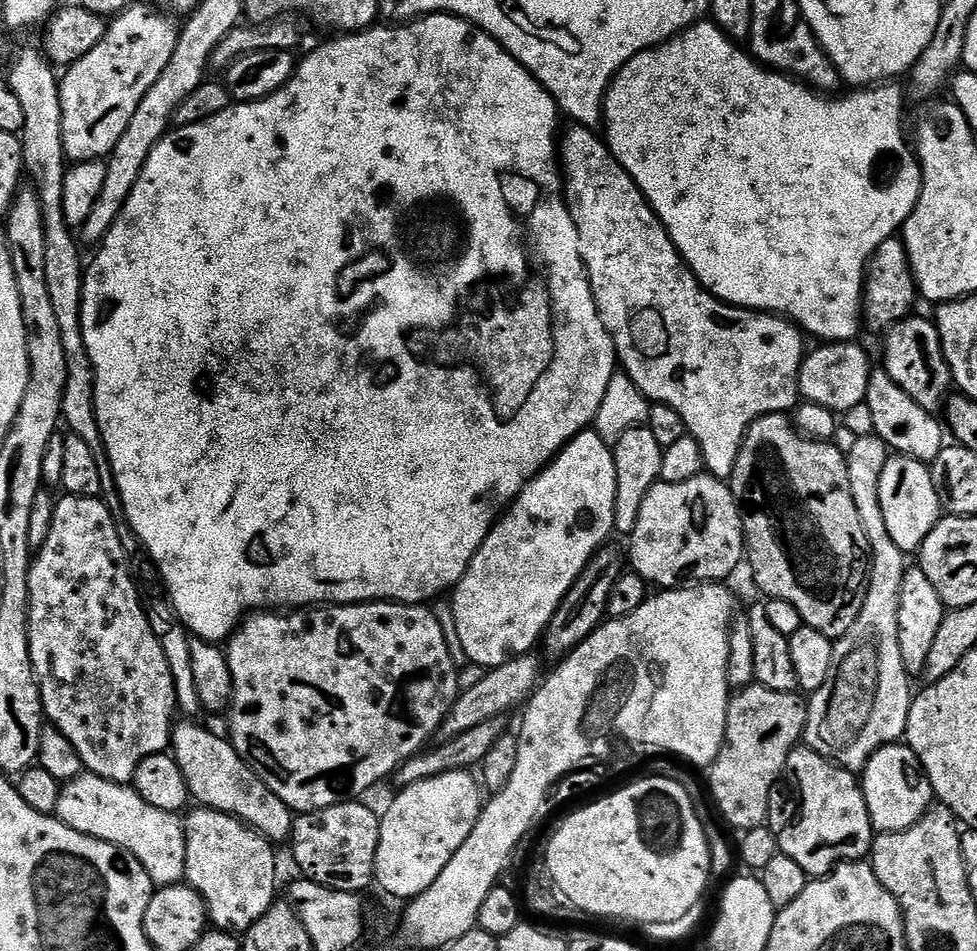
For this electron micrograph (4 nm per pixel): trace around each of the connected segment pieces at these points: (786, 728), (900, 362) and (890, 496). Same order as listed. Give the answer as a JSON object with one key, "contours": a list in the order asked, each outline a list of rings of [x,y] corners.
{"contours":[[[[752,683],[748,688],[741,688],[729,699],[728,713],[726,714],[726,734],[724,735],[724,744],[720,748],[718,758],[710,765],[710,771],[712,772],[706,776],[706,784],[710,789],[711,799],[714,801],[715,807],[718,809],[719,815],[723,817],[725,821],[729,820],[734,827],[740,828],[739,830],[747,830],[749,828],[759,828],[765,823],[764,820],[768,816],[768,803],[772,800],[772,787],[780,780],[780,775],[785,775],[788,759],[790,754],[801,743],[804,735],[804,727],[808,725],[808,700],[803,695],[796,692],[783,692],[782,690],[770,690],[766,686],[761,684]]],[[[913,314],[887,329],[885,336],[888,337],[884,340],[883,371],[888,372],[892,381],[902,386],[902,390],[906,390],[906,394],[910,394],[918,406],[930,413],[939,413],[939,408],[941,411],[945,407],[953,391],[954,381],[935,323],[929,317],[927,320],[924,316]]],[[[889,455],[882,470],[882,482],[878,482],[878,498],[882,506],[882,518],[886,518],[886,531],[906,554],[919,553],[930,530],[942,518],[942,501],[933,469],[909,456]]]]}

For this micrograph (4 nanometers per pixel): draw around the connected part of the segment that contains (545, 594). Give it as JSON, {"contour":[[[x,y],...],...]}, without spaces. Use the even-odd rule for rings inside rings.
{"contour":[[[594,430],[579,432],[570,443],[564,447],[559,456],[543,468],[537,476],[528,483],[528,487],[508,505],[506,511],[496,521],[496,525],[490,530],[490,534],[482,542],[478,554],[470,562],[466,574],[459,582],[450,596],[450,603],[454,610],[454,623],[458,626],[458,634],[462,641],[462,650],[466,650],[466,658],[469,662],[482,666],[486,670],[491,670],[502,666],[507,660],[514,656],[522,656],[533,651],[532,648],[541,643],[542,637],[548,631],[548,623],[554,618],[558,606],[566,598],[566,594],[576,584],[576,580],[584,573],[592,557],[605,547],[608,535],[614,532],[614,514],[616,513],[616,463],[612,457],[613,449]]]}

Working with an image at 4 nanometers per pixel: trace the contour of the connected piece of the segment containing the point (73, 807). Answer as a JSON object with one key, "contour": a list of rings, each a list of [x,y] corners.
{"contour":[[[85,770],[78,778],[67,781],[61,787],[54,815],[66,826],[78,830],[78,834],[110,842],[134,854],[134,858],[142,862],[146,874],[150,874],[153,885],[168,888],[184,880],[186,836],[183,819],[175,812],[154,810],[154,806],[140,797],[135,788],[112,784],[98,774]]]}

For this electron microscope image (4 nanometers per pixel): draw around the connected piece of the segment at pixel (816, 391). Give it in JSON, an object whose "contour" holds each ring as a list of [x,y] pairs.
{"contour":[[[824,342],[807,353],[800,368],[798,387],[812,404],[825,408],[828,412],[845,414],[852,407],[865,403],[868,399],[868,383],[874,365],[868,361],[860,342]]]}

